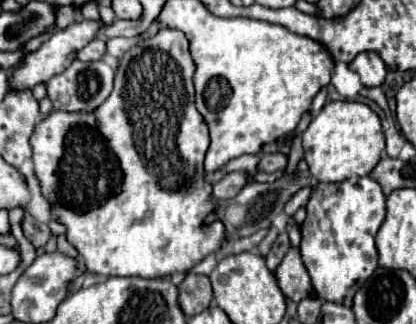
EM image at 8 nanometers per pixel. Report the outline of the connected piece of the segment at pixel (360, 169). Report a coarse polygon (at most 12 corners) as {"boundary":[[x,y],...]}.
{"boundary":[[328,101],[302,133],[320,183],[364,177],[384,151],[380,117]]}

